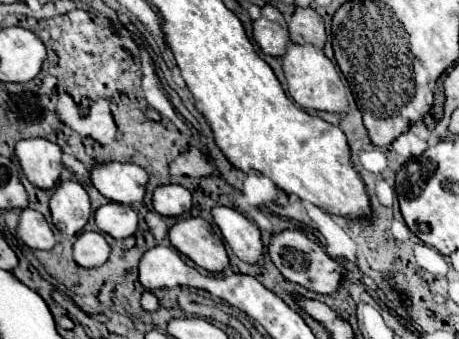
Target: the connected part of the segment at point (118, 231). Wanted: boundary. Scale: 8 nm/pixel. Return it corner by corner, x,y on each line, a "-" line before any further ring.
106,203
94,213
96,227
114,239
126,239
138,229
138,213
130,205

